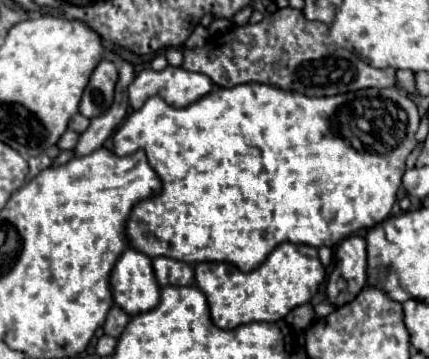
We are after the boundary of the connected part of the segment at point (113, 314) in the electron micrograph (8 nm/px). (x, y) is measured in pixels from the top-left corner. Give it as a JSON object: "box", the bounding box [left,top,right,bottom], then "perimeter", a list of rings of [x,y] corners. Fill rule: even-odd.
{"box":[103,305,129,339],"perimeter":[[[113,305],[111,311],[109,311],[109,315],[107,315],[107,321],[105,321],[105,325],[103,325],[105,335],[117,339],[117,337],[121,335],[121,331],[125,329],[127,321],[129,321],[129,315],[125,315],[117,305]]]}

